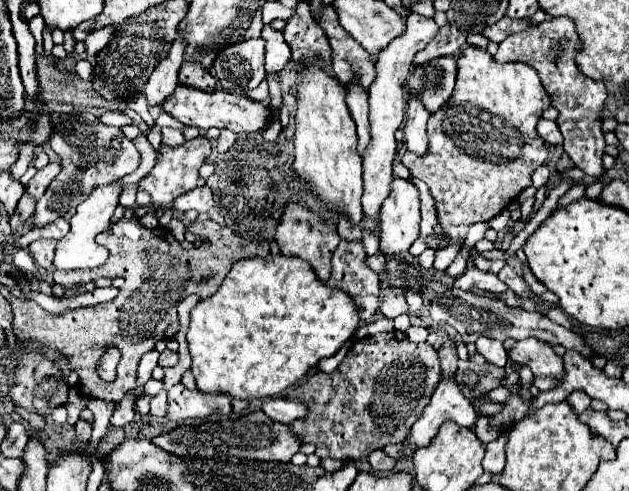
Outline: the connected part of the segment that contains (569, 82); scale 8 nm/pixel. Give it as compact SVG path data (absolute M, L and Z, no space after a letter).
M567 16L547 18L541 24L531 26L525 32L517 32L507 36L501 44L497 54L493 56L497 62L525 62L539 72L541 84L551 94L553 106L559 110L557 124L563 132L563 148L569 158L589 176L601 176L603 168L603 154L605 154L605 134L601 130L603 122L603 104L607 98L607 88L603 82L591 80L575 64L575 58L581 50L581 38L577 34L575 22Z

